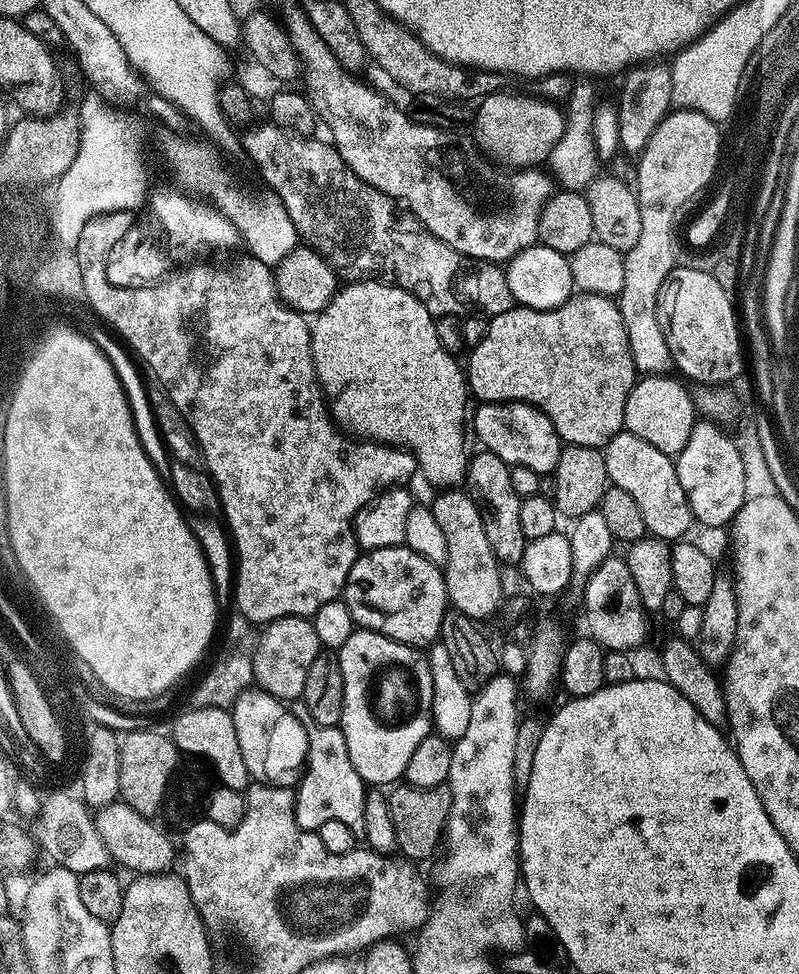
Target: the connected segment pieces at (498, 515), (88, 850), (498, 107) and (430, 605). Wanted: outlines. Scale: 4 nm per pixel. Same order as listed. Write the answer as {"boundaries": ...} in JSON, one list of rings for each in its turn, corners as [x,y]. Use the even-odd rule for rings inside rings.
{"boundaries":[[[[477,451],[468,461],[466,491],[478,506],[478,514],[482,514],[482,522],[486,526],[486,538],[490,541],[490,550],[494,550],[497,560],[505,565],[515,565],[524,553],[525,539],[522,526],[518,522],[518,506],[521,496],[514,490],[510,482],[512,468],[498,454]],[[508,563],[508,564],[507,564]]],[[[52,792],[49,796],[45,795],[38,823],[40,823],[39,847],[59,867],[77,874],[109,867],[110,857],[106,842],[96,829],[93,813],[79,795],[71,796],[68,792]]],[[[516,90],[495,92],[475,105],[474,139],[489,157],[495,158],[501,165],[513,169],[540,166],[547,161],[554,146],[558,146],[565,117],[561,105],[551,100],[526,96]]],[[[407,546],[374,548],[357,555],[342,599],[361,629],[421,650],[439,641],[442,618],[450,608],[443,571]]]]}

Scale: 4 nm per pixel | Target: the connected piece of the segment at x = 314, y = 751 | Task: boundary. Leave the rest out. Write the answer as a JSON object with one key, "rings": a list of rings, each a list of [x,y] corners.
{"rings":[[[302,698],[291,701],[290,710],[294,714],[294,718],[298,718],[298,722],[304,724],[304,729],[308,735],[308,758],[304,761],[304,771],[294,788],[296,821],[301,828],[308,832],[316,832],[322,826],[322,822],[333,820],[334,822],[346,822],[346,826],[353,828],[357,834],[363,833],[364,807],[368,792],[358,770],[354,770],[354,762],[350,762],[350,750],[346,750],[346,738],[343,731],[339,727],[318,726],[318,722],[314,722],[310,710],[306,710],[306,702]]]}

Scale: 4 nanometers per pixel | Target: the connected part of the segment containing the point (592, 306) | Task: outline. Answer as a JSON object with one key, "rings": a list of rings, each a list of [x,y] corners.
{"rings":[[[577,291],[568,301],[557,308],[513,306],[510,310],[506,310],[506,314],[498,314],[488,320],[488,329],[485,332],[485,337],[477,345],[472,346],[468,353],[470,353],[468,364],[466,360],[468,390],[475,399],[477,396],[477,401],[490,404],[518,402],[519,404],[529,404],[538,410],[542,410],[542,414],[546,414],[546,418],[550,418],[550,422],[554,422],[554,430],[559,434],[561,441],[565,445],[577,444],[578,446],[603,449],[604,445],[610,442],[610,438],[614,438],[624,428],[626,398],[637,382],[638,373],[634,366],[634,358],[630,354],[630,346],[626,338],[626,326],[622,322],[620,305],[611,296],[599,296],[598,294]]]}

